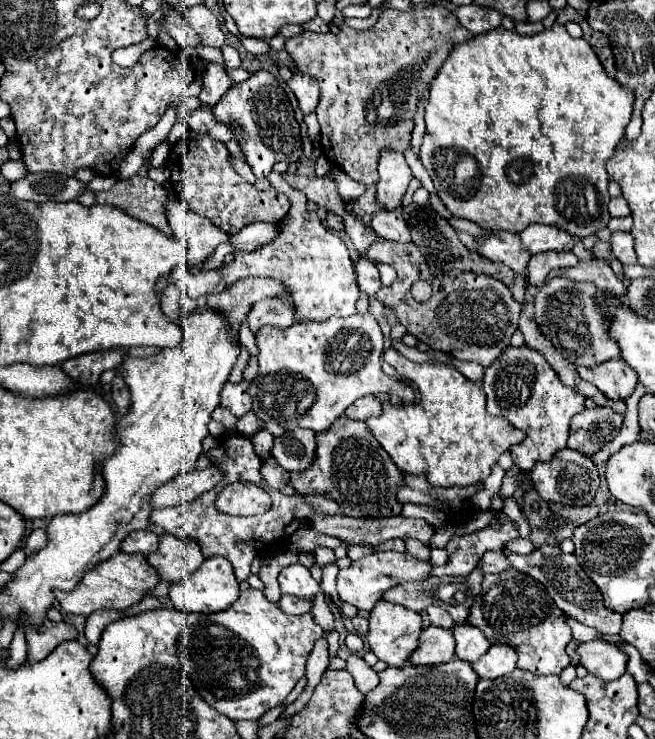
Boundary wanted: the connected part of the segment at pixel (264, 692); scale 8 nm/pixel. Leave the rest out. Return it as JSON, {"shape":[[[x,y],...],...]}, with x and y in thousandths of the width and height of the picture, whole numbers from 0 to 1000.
{"shape":[[[376,796],[348,825],[327,831],[284,831],[284,850],[272,863],[272,882],[281,909],[302,934],[302,939],[336,966],[351,974],[394,974],[412,958],[424,955],[464,915],[467,890],[479,874],[479,866],[492,863],[492,850],[479,842],[479,834],[446,834],[427,825],[424,815],[412,815],[394,796]]]}

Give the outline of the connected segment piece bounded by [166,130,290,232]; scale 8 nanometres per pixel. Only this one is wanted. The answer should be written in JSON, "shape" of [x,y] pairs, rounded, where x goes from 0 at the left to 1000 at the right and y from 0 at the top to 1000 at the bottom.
{"shape":[[[287,176],[281,187],[263,198],[263,211],[269,212],[272,222],[253,225],[260,230],[260,244],[272,267],[287,273],[299,290],[315,292],[342,314],[363,314],[369,306],[388,298],[421,303],[437,292],[443,281],[443,271],[434,263],[424,263],[421,257],[400,260],[388,249],[376,246],[351,222],[342,192],[327,189],[321,181]]]}

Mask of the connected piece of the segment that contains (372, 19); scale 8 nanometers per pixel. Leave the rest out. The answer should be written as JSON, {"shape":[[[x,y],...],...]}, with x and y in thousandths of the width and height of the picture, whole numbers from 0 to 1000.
{"shape":[[[574,9],[574,11],[568,12],[568,18],[562,24],[559,24],[559,26],[527,24],[525,32],[528,32],[540,39],[545,39],[545,41],[557,41],[557,39],[562,39],[562,38],[571,35],[571,32],[576,30],[580,19],[582,19],[582,16]]]}

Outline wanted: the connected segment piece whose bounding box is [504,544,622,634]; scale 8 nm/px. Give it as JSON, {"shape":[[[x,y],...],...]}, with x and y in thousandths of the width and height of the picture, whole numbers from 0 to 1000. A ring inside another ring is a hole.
{"shape":[[[831,736],[827,742],[818,742],[809,750],[788,750],[779,744],[769,744],[769,750],[773,750],[782,769],[827,788],[834,793],[834,798],[846,806],[849,820],[858,823],[861,831],[867,831],[870,836],[876,836],[895,847],[904,847],[922,858],[944,858],[947,855],[950,834],[922,823],[919,806],[916,806],[910,790],[904,790],[901,782],[892,777],[892,771],[879,760],[876,750],[864,750],[855,744],[855,739],[840,739],[840,736]]]}

